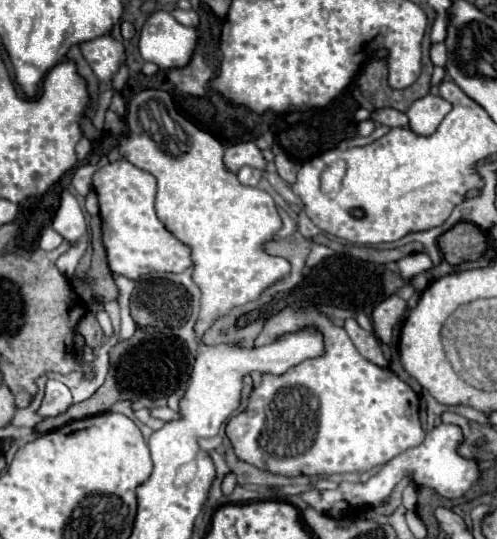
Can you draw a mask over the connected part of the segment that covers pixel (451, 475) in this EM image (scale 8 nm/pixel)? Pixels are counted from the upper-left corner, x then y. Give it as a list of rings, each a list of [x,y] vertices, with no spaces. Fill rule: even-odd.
[[[439,424],[435,426],[431,432],[427,432],[425,440],[421,446],[411,448],[399,456],[395,456],[393,460],[389,460],[385,466],[381,466],[381,470],[371,476],[365,484],[355,484],[355,482],[339,482],[339,486],[335,490],[307,490],[301,492],[301,498],[315,508],[319,514],[325,514],[329,518],[345,518],[345,516],[353,516],[357,512],[363,510],[377,510],[381,508],[381,504],[387,504],[387,500],[391,498],[395,486],[407,476],[411,474],[413,482],[417,486],[429,486],[431,490],[435,490],[439,496],[443,498],[461,498],[465,496],[465,492],[479,480],[481,470],[477,460],[469,460],[463,458],[457,448],[463,442],[463,432],[457,424]]]

